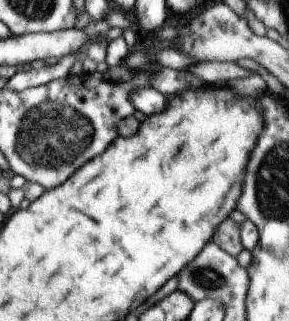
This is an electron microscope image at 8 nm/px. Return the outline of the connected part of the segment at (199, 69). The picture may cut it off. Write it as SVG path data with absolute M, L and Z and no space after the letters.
M198 62L186 68L193 76L206 82L216 83L216 85L228 79L246 79L253 74L250 70L238 67L232 62Z

